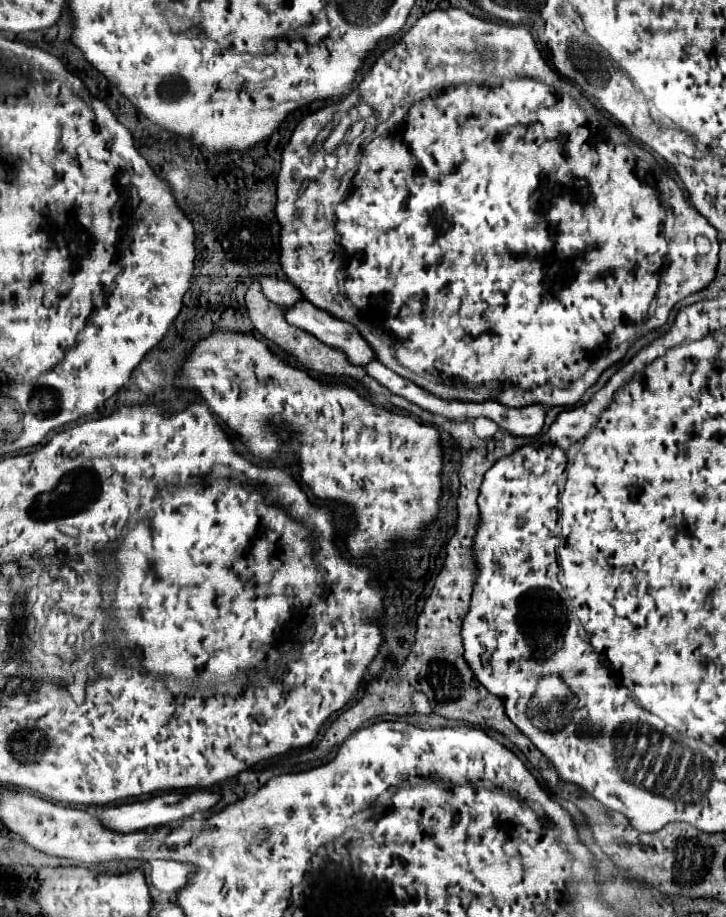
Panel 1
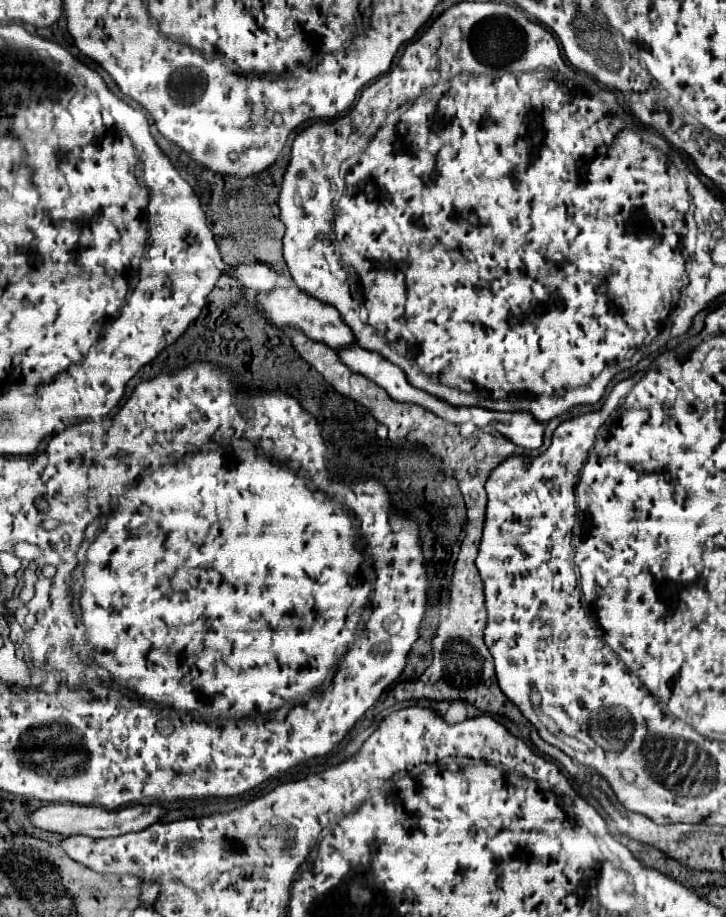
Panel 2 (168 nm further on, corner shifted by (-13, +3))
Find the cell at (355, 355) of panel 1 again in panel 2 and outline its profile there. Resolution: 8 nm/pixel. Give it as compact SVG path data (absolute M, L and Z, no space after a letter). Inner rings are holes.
M286 285L280 289L274 289L270 293L260 293L256 297L256 305L260 309L264 309L266 317L270 317L270 321L274 321L276 325L288 325L288 327L298 327L302 329L310 339L322 341L332 349L348 349L350 345L356 343L356 337L352 333L352 329L340 319L338 311L334 311L334 307L330 307L328 303L320 303L318 299L310 299L310 295L302 295L302 291L298 291L296 285Z

